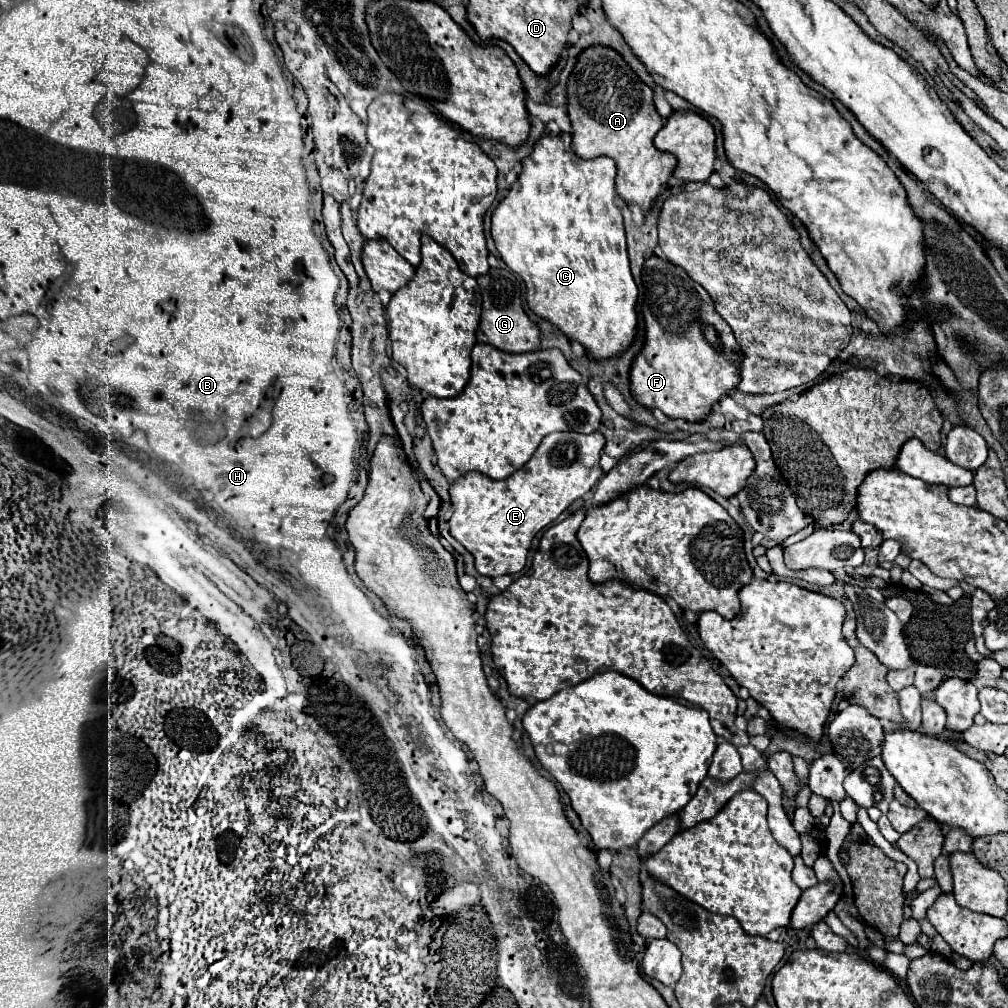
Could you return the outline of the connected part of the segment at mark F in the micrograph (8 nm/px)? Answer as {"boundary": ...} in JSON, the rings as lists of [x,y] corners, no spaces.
{"boundary":[[[653,255],[653,257],[649,257],[649,259],[645,261],[643,275],[647,277],[647,279],[643,279],[643,283],[645,283],[645,287],[647,287],[647,295],[645,295],[645,299],[643,299],[643,317],[645,317],[647,333],[645,333],[645,347],[643,347],[643,351],[641,351],[641,353],[635,357],[635,361],[633,361],[633,369],[631,369],[631,393],[633,393],[635,401],[641,403],[643,407],[647,407],[647,409],[655,409],[655,407],[657,407],[659,411],[663,411],[663,413],[665,413],[667,417],[671,417],[671,419],[703,421],[703,419],[711,413],[713,405],[717,405],[717,403],[721,401],[721,397],[729,395],[729,393],[737,387],[737,383],[739,383],[739,379],[741,379],[741,377],[739,377],[739,367],[737,367],[737,363],[741,363],[741,351],[737,351],[737,341],[735,341],[735,337],[733,337],[733,331],[731,331],[731,327],[725,323],[725,319],[721,319],[719,313],[715,311],[709,293],[707,293],[701,285],[697,285],[681,267],[671,265],[671,263],[665,263],[665,261],[661,261],[659,257]]]}

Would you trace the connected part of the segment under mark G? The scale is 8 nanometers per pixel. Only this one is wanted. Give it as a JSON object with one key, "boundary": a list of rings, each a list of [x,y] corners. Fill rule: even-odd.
{"boundary":[[[489,269],[485,275],[477,277],[481,291],[481,323],[476,331],[478,343],[487,343],[507,351],[507,353],[529,353],[539,349],[539,329],[525,315],[521,297],[525,293],[525,283],[511,269]]]}

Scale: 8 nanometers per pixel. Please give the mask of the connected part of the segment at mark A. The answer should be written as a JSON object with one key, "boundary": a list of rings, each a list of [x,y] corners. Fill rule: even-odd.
{"boundary":[[[589,47],[579,55],[579,61],[567,83],[567,113],[573,125],[573,151],[581,159],[611,157],[617,165],[617,195],[627,201],[627,205],[639,205],[641,211],[649,211],[663,187],[667,187],[669,177],[675,171],[675,155],[655,151],[653,137],[663,127],[663,121],[653,105],[653,91],[637,79],[637,75],[627,67],[623,57],[609,47]]]}

